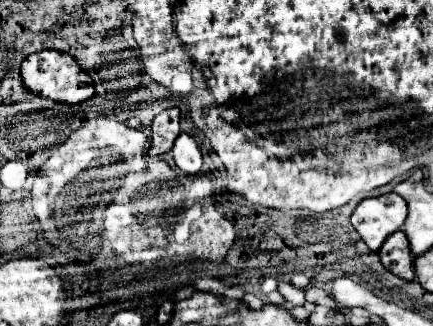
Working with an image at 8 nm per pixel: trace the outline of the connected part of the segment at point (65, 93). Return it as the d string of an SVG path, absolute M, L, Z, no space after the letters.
M41 50L37 54L27 56L25 62L21 64L21 76L23 76L23 84L33 94L45 96L55 102L79 104L79 102L89 100L95 94L95 84L91 76L79 66L79 62L71 54L59 52L59 50Z

